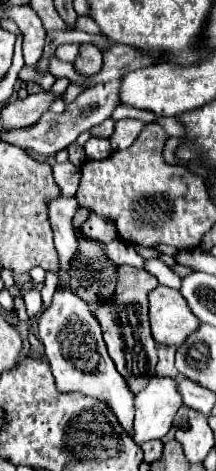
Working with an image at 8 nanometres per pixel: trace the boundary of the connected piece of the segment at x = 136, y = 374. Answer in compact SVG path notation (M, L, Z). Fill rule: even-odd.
M128 265L118 267L116 273L118 273L118 283L114 293L110 295L110 299L102 303L94 303L92 313L102 327L104 341L112 361L116 363L116 369L124 375L124 379L128 381L128 387L134 393L138 393L140 389L144 389L144 385L148 385L150 377L154 377L156 373L154 371L156 341L150 333L150 323L148 323L148 293L152 291L152 287L158 285L158 279L150 275L146 269L138 271L136 267L128 267Z

